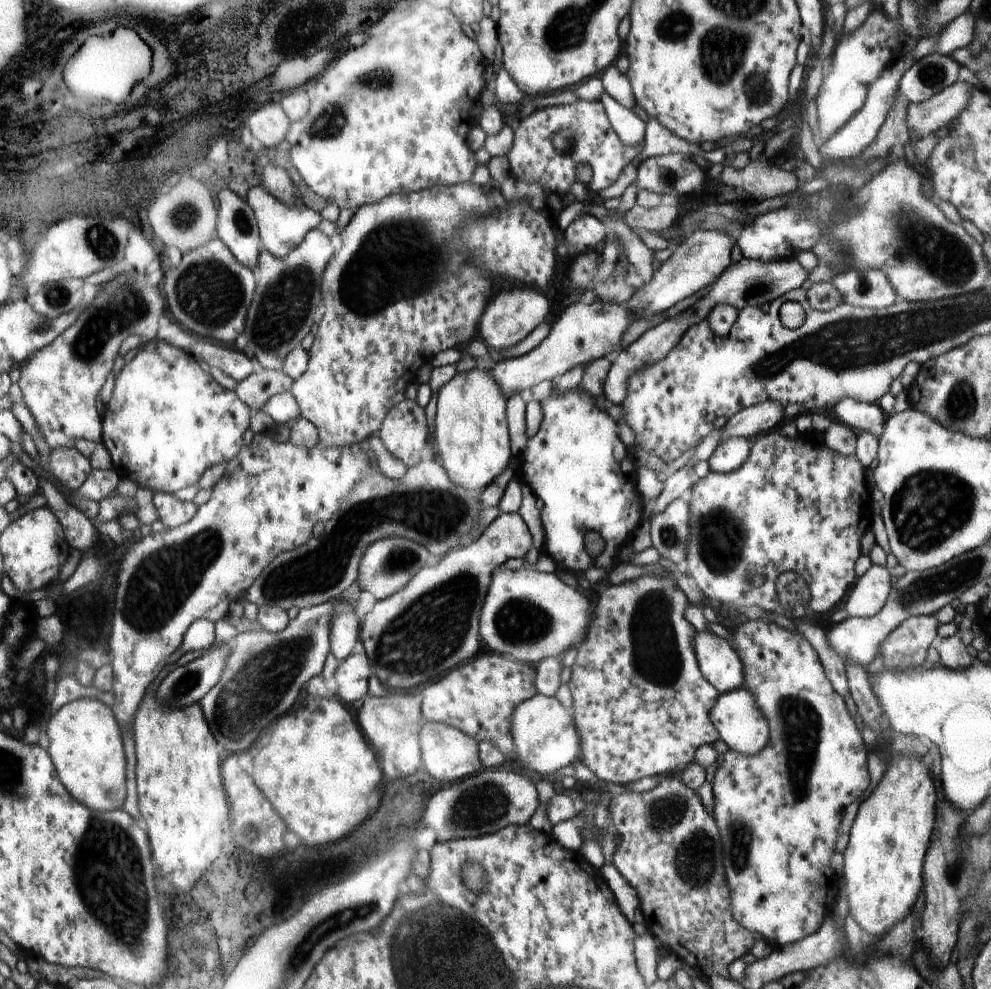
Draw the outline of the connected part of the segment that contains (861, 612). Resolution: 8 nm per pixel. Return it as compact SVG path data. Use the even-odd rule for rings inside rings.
M872 566L857 580L844 608L854 618L876 616L892 590L890 572L882 566Z

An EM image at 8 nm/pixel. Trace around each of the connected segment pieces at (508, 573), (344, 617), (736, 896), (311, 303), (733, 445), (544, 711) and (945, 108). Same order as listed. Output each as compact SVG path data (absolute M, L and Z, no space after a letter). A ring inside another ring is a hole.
M527 565L517 570L500 566L492 575L490 590L484 600L480 632L484 634L485 646L491 652L512 656L515 661L536 666L543 660L560 657L582 638L582 632L586 634L592 620L590 608L590 600L584 598L582 590L578 592L576 588L566 586L556 572L542 573Z
M336 602L336 612L332 616L332 654L342 662L351 655L352 648L358 642L359 623L356 609L346 602Z
M749 618L746 624L736 628L734 631L734 640L731 644L736 648L739 656L742 658L744 672L746 673L746 684L744 687L748 692L755 696L762 709L762 713L767 717L768 728L771 729L771 740L768 746L758 755L744 756L740 752L728 750L724 756L720 756L717 763L717 771L714 776L712 785L712 796L714 796L714 812L710 812L714 817L716 824L719 825L720 840L722 840L722 864L726 869L728 888L731 889L731 911L738 924L743 924L744 928L748 928L748 932L756 932L768 944L774 948L786 947L788 944L799 943L807 936L815 935L822 926L822 920L826 920L826 904L824 898L820 898L818 894L826 894L828 886L830 886L830 878L834 874L830 874L830 856L834 852L834 844L838 838L838 828L840 828L840 820L842 814L846 810L848 804L852 804L868 788L870 784L870 774L868 774L868 766L866 766L866 748L862 744L860 732L854 726L854 720L850 718L846 704L842 700L842 696L836 692L831 684L830 678L827 676L823 663L820 660L819 653L812 648L811 641L807 637L803 637L800 633L794 632L778 624L768 624L768 620L764 618Z
M320 228L308 230L304 238L286 256L274 256L266 250L260 252L259 263L256 264L257 271L260 272L260 280L256 287L254 302L248 309L248 320L244 334L247 338L245 353L255 356L264 369L282 371L287 355L298 347L302 338L310 332L312 312L316 310L316 304L322 302L320 300L320 276L323 276L326 271L326 266L332 258L332 252L334 252L332 244L330 244L327 234L322 232Z
M728 438L715 448L714 454L707 459L709 470L728 474L738 470L750 456L751 442L746 438Z
M537 694L520 704L512 723L516 760L526 770L534 770L544 776L557 777L557 771L568 766L576 752L583 752L584 738L579 728L572 728L572 716L560 706L557 698Z
M956 81L952 86L944 88L939 93L931 96L928 100L920 104L909 103L906 108L906 124L908 124L908 136L914 137L913 140L920 140L926 136L933 134L936 130L949 126L954 122L955 118L967 108L971 100L972 85L968 82Z

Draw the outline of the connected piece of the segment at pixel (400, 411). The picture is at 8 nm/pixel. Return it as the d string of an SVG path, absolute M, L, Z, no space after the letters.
M413 396L403 400L384 419L378 435L386 450L406 468L416 466L421 461L424 440L428 438L424 407Z

